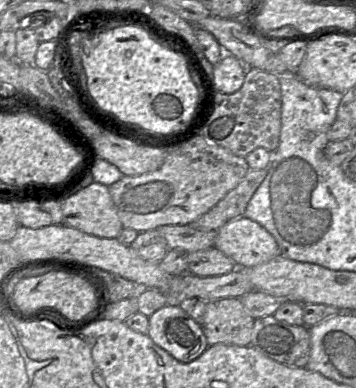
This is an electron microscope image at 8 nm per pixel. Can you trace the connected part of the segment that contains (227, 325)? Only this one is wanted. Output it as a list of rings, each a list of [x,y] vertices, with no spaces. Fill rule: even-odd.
[[[225,298],[206,303],[201,327],[210,346],[215,344],[249,346],[254,320],[240,298]]]

